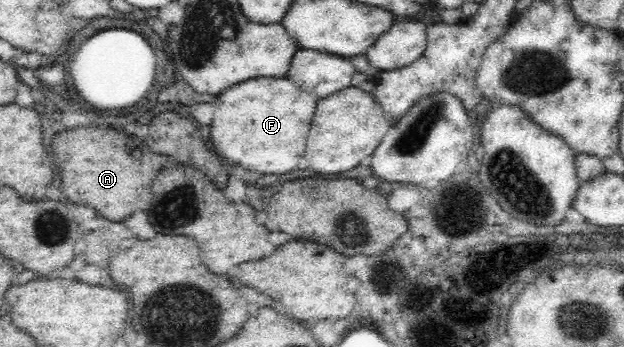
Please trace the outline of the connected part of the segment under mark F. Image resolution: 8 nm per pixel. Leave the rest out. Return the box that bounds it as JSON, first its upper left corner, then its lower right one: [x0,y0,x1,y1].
[210,77,316,173]

